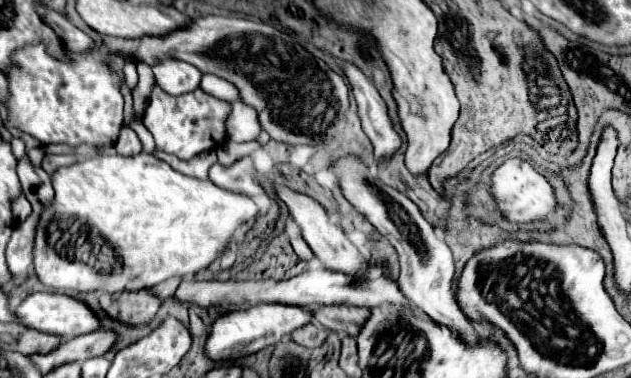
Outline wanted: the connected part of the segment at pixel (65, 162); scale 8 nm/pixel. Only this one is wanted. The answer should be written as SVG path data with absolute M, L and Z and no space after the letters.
M49 154L49 156L43 158L41 168L43 168L47 174L53 174L57 168L69 166L69 164L73 164L73 162L77 162L77 156L53 156L53 154Z

